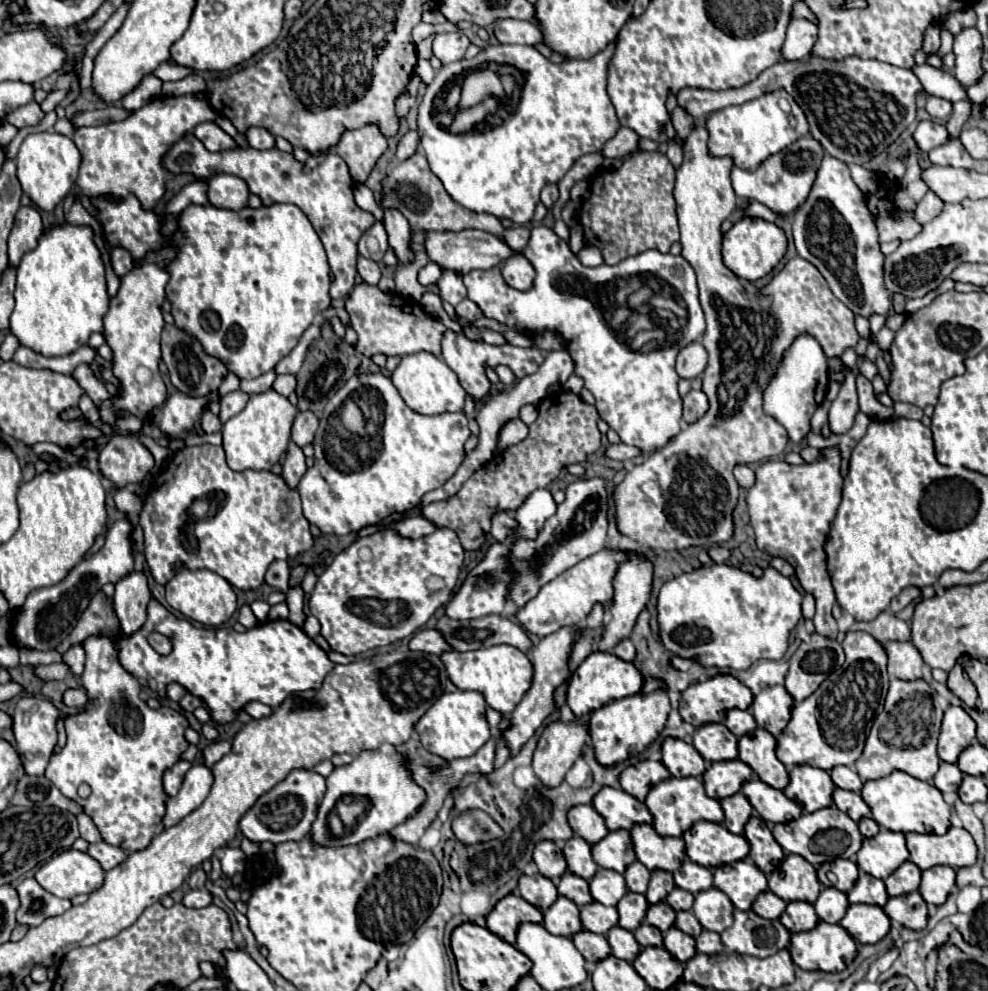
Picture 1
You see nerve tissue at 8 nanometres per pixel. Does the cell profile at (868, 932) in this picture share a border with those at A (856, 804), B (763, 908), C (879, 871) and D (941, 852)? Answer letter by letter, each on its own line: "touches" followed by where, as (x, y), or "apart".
A: apart
B: apart
C: apart
D: apart

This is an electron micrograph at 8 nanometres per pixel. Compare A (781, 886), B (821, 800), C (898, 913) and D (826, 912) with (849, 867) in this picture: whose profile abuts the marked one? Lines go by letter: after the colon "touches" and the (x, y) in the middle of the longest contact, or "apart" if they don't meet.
A: touches (817, 877)
B: apart
C: apart
D: touches (834, 887)

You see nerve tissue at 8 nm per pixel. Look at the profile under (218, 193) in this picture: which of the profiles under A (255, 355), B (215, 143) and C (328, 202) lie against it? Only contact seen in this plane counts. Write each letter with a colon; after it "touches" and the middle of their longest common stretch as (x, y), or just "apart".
A: touches (227, 208)
B: apart
C: touches (233, 175)

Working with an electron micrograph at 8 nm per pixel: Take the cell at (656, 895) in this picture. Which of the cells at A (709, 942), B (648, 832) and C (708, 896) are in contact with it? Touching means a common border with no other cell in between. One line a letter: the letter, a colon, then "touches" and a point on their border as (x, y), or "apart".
A: apart
B: touches (662, 869)
C: apart

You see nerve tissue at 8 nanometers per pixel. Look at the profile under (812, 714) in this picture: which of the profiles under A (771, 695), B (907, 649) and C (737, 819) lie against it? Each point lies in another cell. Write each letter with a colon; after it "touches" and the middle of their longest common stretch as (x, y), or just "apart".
A: touches (788, 721)
B: touches (886, 660)
C: apart

